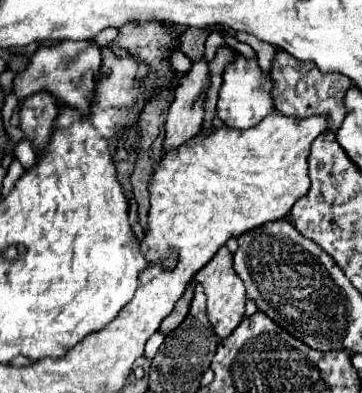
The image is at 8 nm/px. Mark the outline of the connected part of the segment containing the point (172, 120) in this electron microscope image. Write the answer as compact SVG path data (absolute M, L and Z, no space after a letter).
M197 61L175 89L175 101L169 107L165 123L165 151L175 151L181 143L199 133L203 121L203 101L209 87L207 61Z

